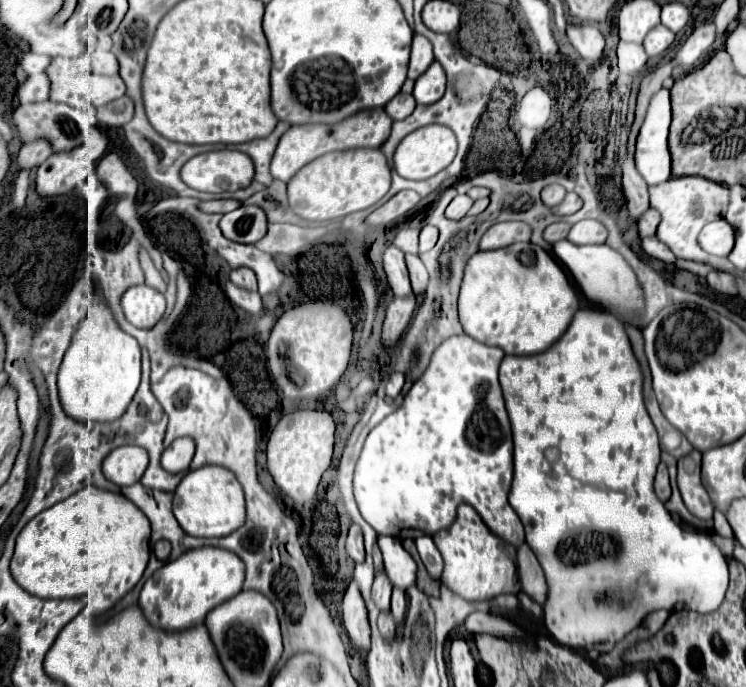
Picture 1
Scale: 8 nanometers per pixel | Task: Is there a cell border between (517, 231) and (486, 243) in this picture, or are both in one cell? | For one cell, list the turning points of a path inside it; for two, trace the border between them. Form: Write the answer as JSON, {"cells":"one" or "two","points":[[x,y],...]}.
{"cells":"one","points":[[501,242]]}

